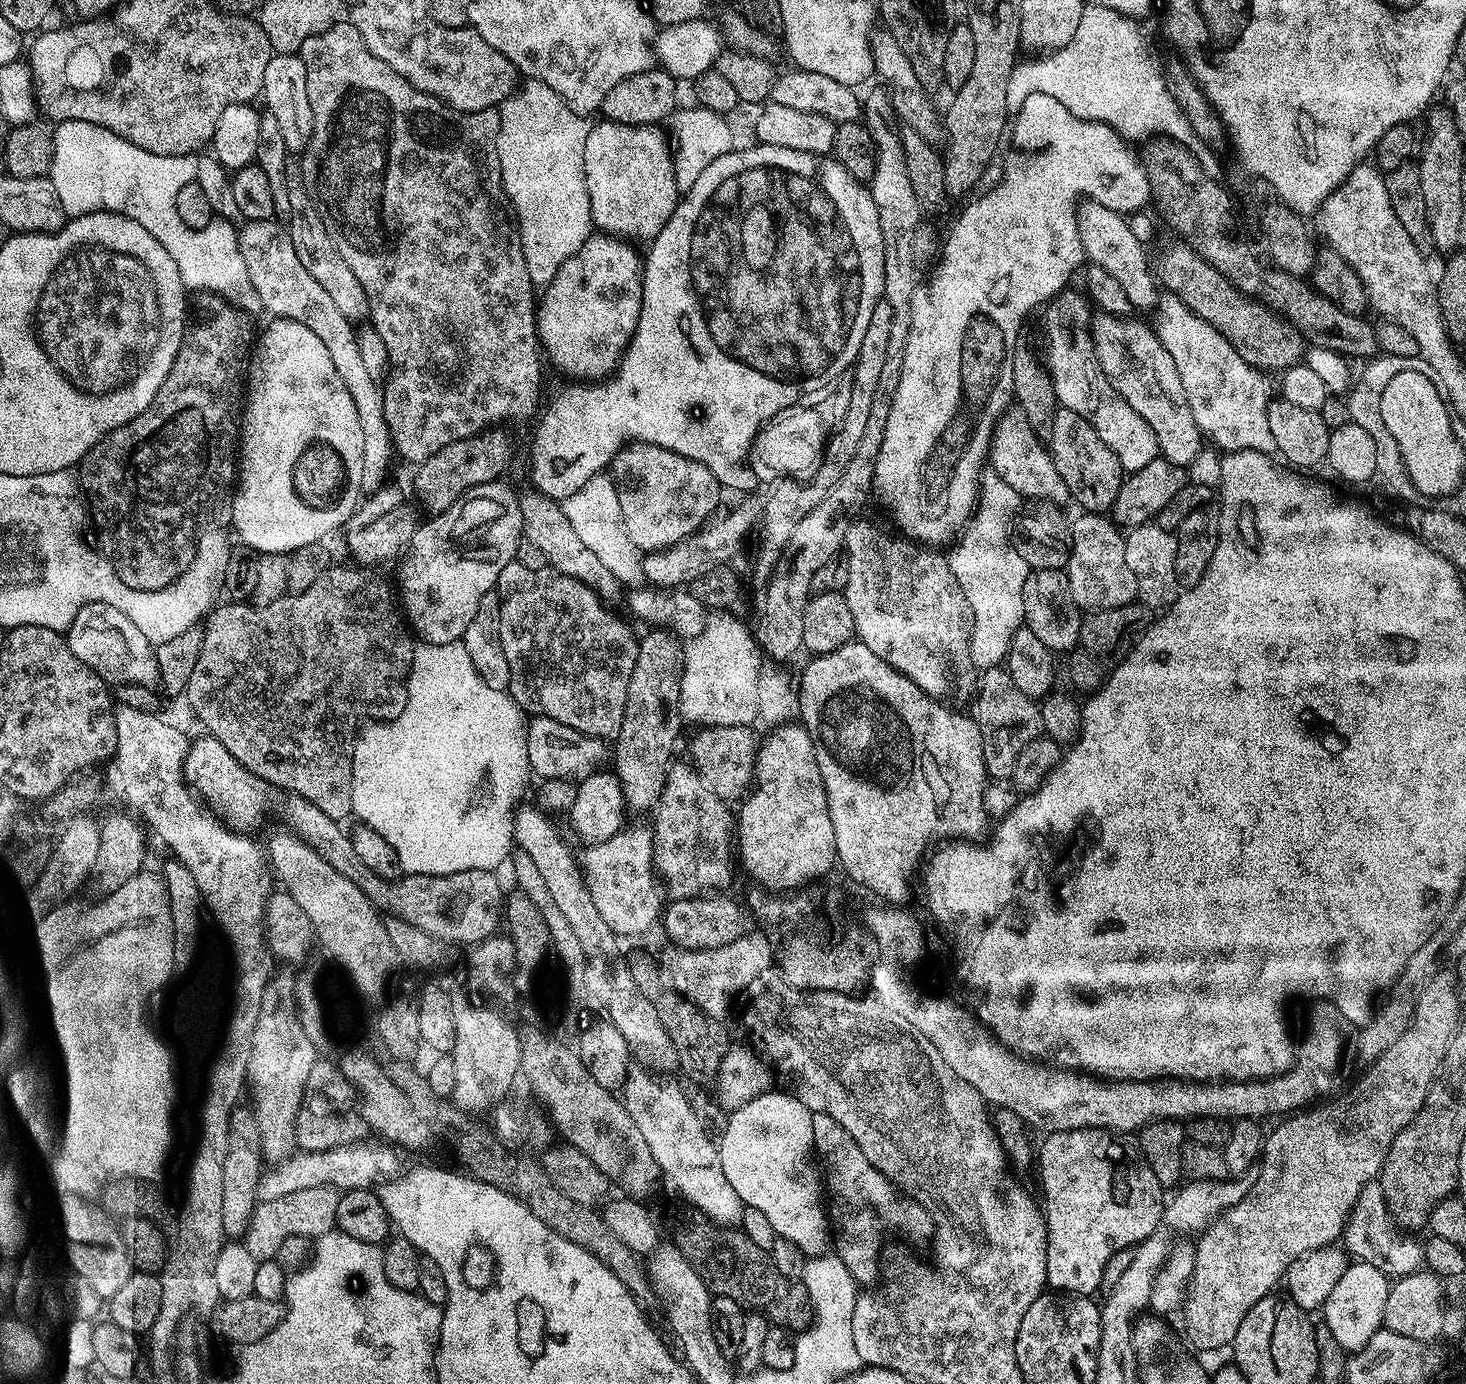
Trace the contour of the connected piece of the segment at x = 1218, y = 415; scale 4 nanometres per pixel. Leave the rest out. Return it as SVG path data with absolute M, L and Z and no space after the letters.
M1175 298L1161 299L1154 309L1156 337L1166 346L1174 366L1178 366L1178 378L1182 378L1182 390L1186 390L1186 402L1194 410L1194 422L1198 422L1201 433L1208 436L1229 452L1276 452L1274 434L1270 434L1268 417L1268 384L1259 368L1251 368L1198 314L1194 314L1181 300Z

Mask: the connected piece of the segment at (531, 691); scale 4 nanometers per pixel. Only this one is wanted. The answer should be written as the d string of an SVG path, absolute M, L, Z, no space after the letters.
M513 562L502 570L498 593L500 592L500 616L498 615L498 627L500 630L500 641L502 650L506 654L506 662L510 666L510 678L512 679L510 693L517 703L524 709L525 713L533 717L545 716L559 724L570 726L576 732L581 732L587 736L594 736L601 741L611 741L620 732L620 727L626 714L626 698L630 690L630 674L634 674L634 666L638 658L638 636L635 636L614 613L611 612L609 605L604 603L596 591L590 586L578 581L565 573L556 571L551 566L544 568L527 568L521 562Z

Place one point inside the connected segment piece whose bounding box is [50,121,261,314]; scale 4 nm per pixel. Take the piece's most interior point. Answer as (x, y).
(94, 170)

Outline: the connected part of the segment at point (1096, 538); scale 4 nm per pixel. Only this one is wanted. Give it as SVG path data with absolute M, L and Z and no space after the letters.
M1084 512L1071 521L1072 549L1067 574L1072 600L1082 610L1117 608L1133 603L1138 596L1134 570L1126 563L1126 546L1121 529L1107 515Z

